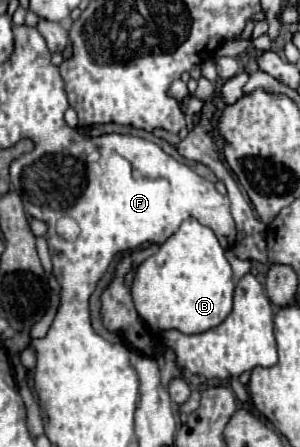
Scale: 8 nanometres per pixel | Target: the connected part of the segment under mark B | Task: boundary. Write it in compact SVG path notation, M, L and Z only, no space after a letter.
M186 220L156 254L146 258L132 282L138 316L154 330L200 334L216 328L232 312L232 268L214 232L198 220Z

